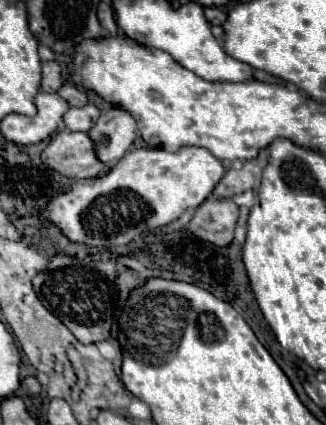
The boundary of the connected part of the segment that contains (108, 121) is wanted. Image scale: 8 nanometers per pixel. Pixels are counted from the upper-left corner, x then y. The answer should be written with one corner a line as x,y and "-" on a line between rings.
109,107
107,111
103,111
95,127
89,131
97,145
99,161
119,161
133,143
135,129
137,125
129,111
123,111
119,107

